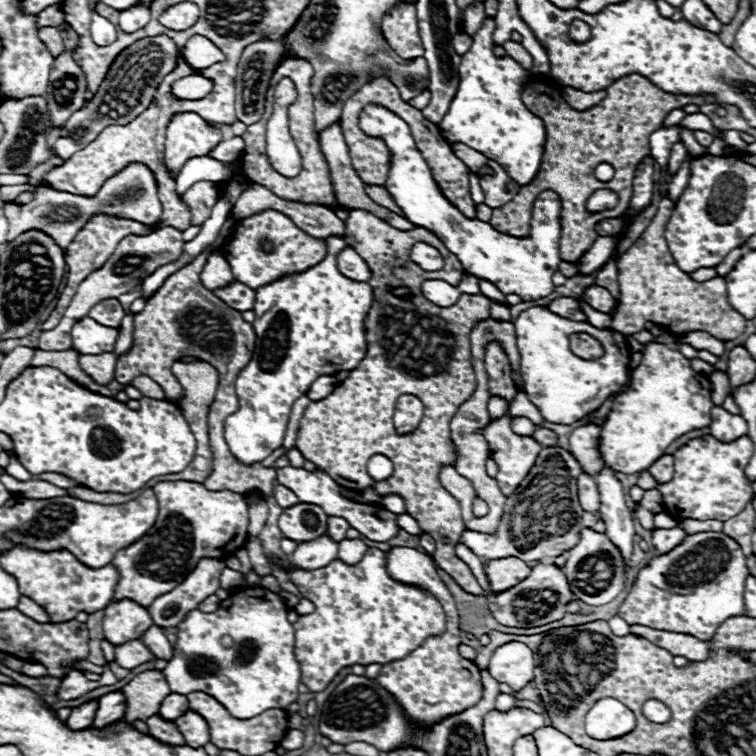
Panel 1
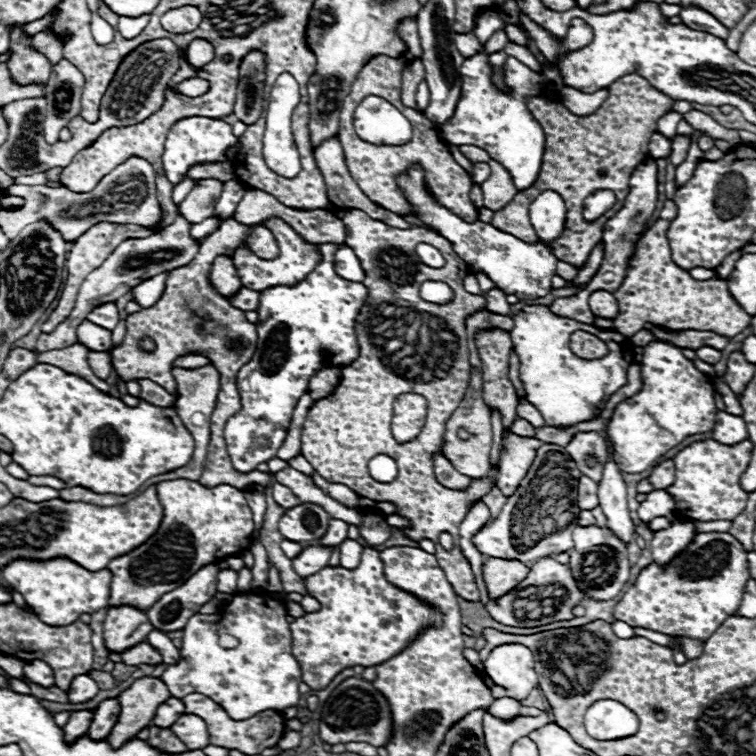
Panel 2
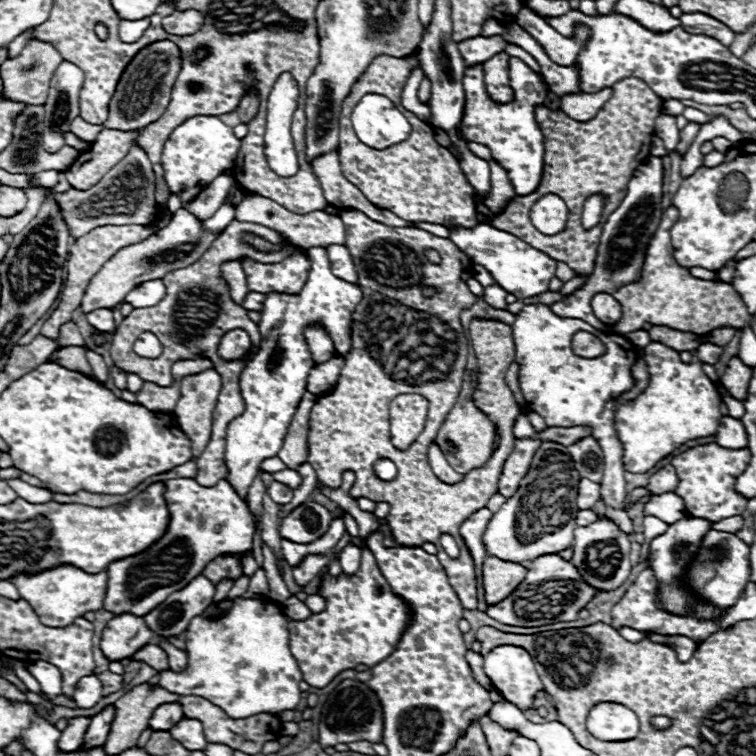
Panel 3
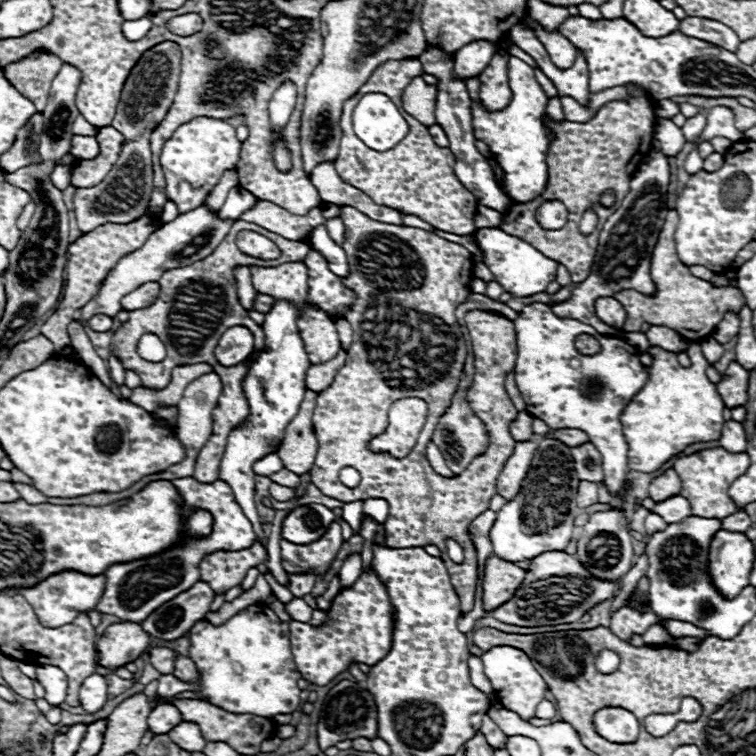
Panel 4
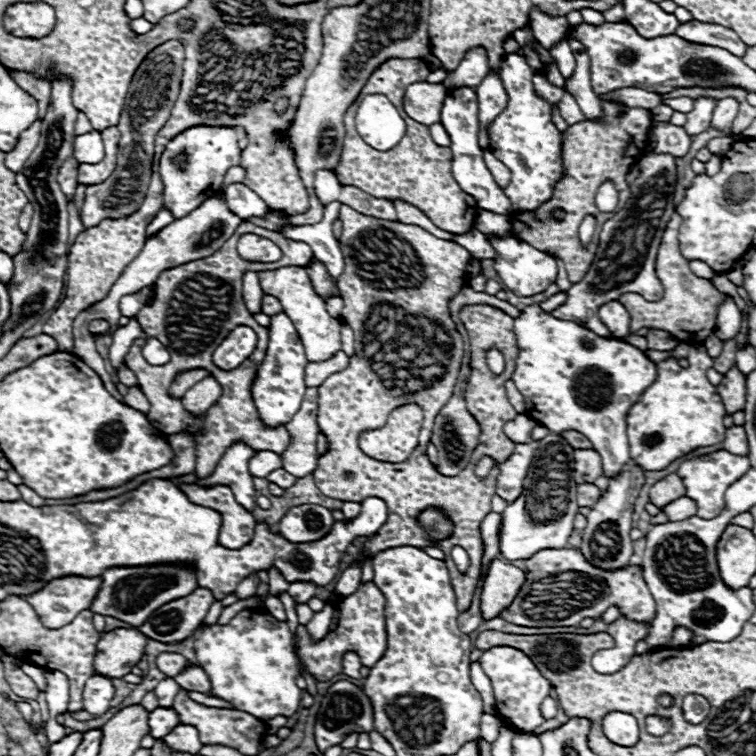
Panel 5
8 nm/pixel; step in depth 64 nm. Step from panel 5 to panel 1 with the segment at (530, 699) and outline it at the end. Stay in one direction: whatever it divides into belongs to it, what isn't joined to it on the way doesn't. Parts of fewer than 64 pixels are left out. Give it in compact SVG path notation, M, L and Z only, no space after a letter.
M508 642L494 652L488 672L498 682L506 682L512 690L520 690L534 680L534 666L534 652L526 644Z

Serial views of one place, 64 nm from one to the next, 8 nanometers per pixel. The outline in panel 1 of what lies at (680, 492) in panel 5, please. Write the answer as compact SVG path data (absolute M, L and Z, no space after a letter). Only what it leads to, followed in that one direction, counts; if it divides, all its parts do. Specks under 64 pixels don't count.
M672 454L660 456L660 458L648 468L648 472L654 476L654 480L656 480L658 484L668 482L668 480L672 478L672 474L674 474L674 456L672 456Z

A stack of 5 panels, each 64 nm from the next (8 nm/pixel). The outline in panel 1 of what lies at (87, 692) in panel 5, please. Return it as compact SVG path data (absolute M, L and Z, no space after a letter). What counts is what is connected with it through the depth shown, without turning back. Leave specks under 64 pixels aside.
M70 670L70 672L62 678L56 696L62 698L62 700L72 700L72 698L82 696L84 692L94 690L94 688L98 688L96 682L86 680L86 678L82 676L82 672L78 672L78 670Z

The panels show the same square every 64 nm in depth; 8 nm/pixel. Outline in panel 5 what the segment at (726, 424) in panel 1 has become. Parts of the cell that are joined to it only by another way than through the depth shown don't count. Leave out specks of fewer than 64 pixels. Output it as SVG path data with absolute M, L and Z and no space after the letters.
M730 426L726 428L726 436L724 436L724 450L728 450L730 454L738 454L738 456L746 456L748 454L748 440L746 440L746 432L742 426Z

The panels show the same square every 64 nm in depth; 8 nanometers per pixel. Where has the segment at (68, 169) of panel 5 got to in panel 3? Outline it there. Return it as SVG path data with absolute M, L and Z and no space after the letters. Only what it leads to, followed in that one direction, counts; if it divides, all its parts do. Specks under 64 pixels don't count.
M48 170L36 173L31 179L33 185L54 186L58 182L58 170Z

